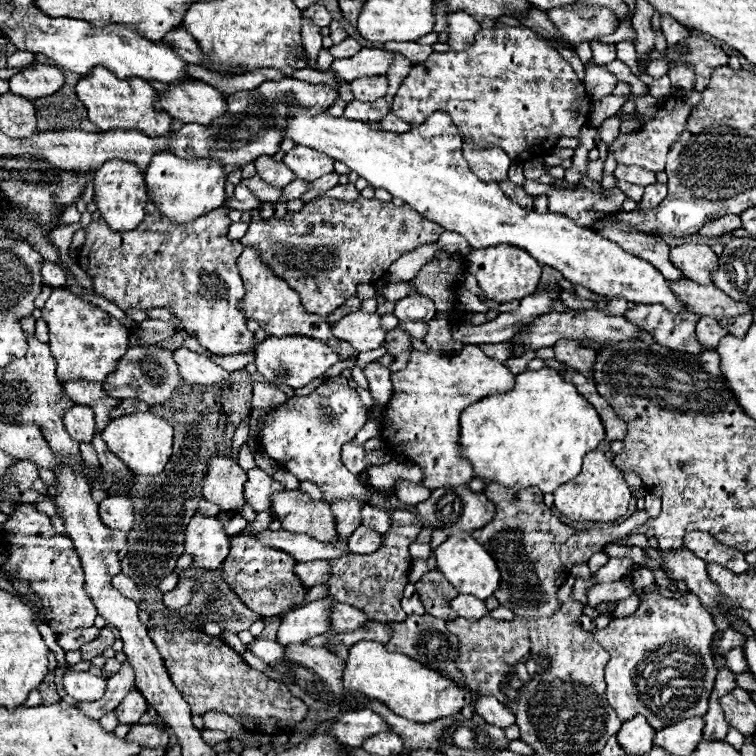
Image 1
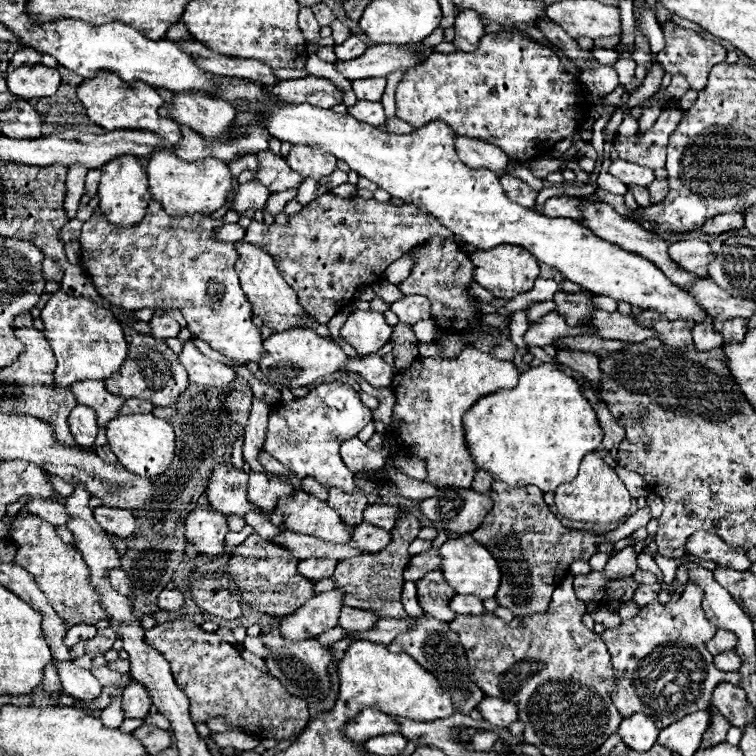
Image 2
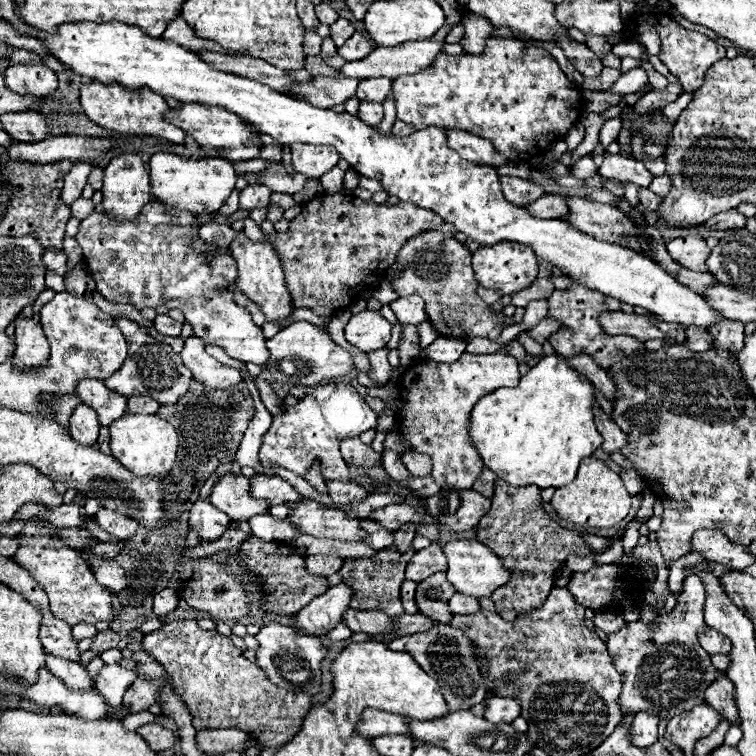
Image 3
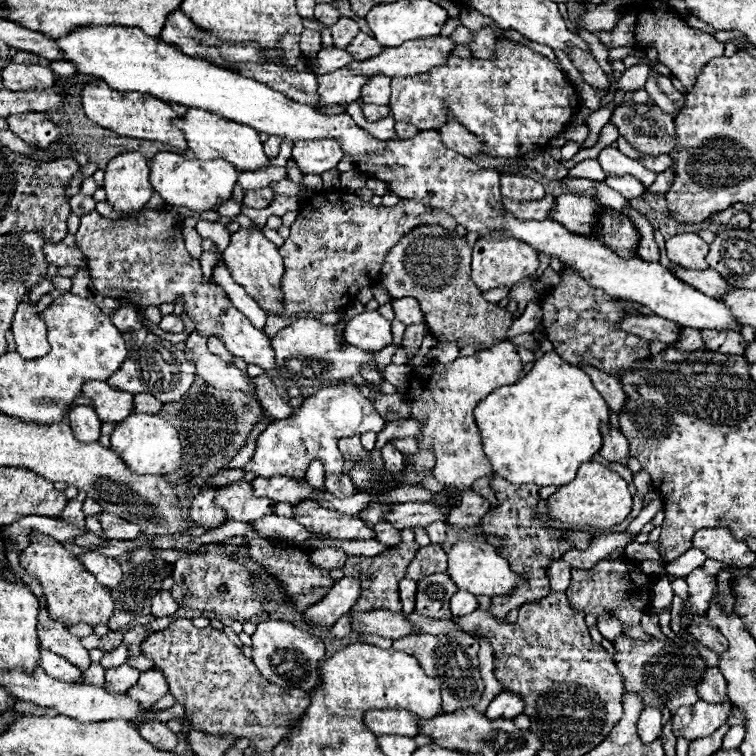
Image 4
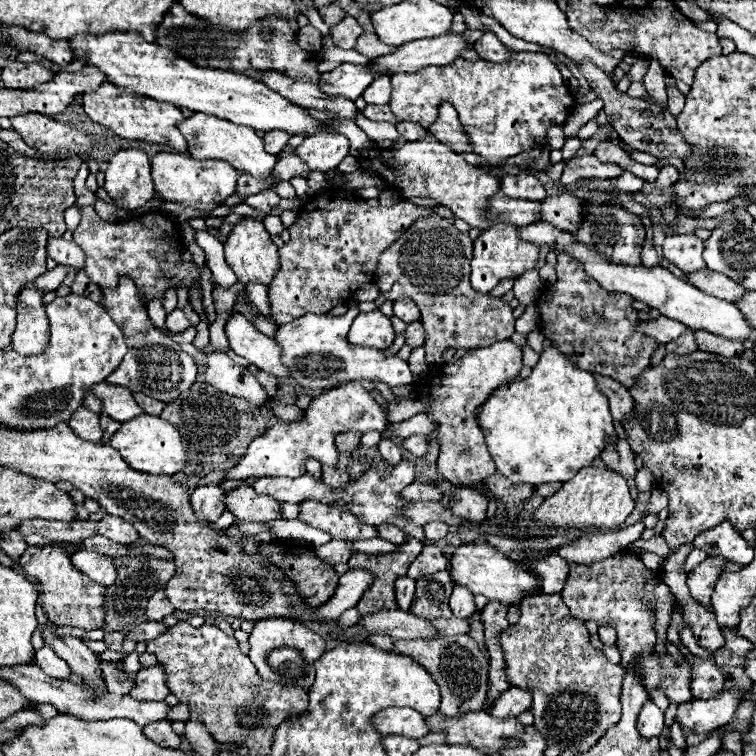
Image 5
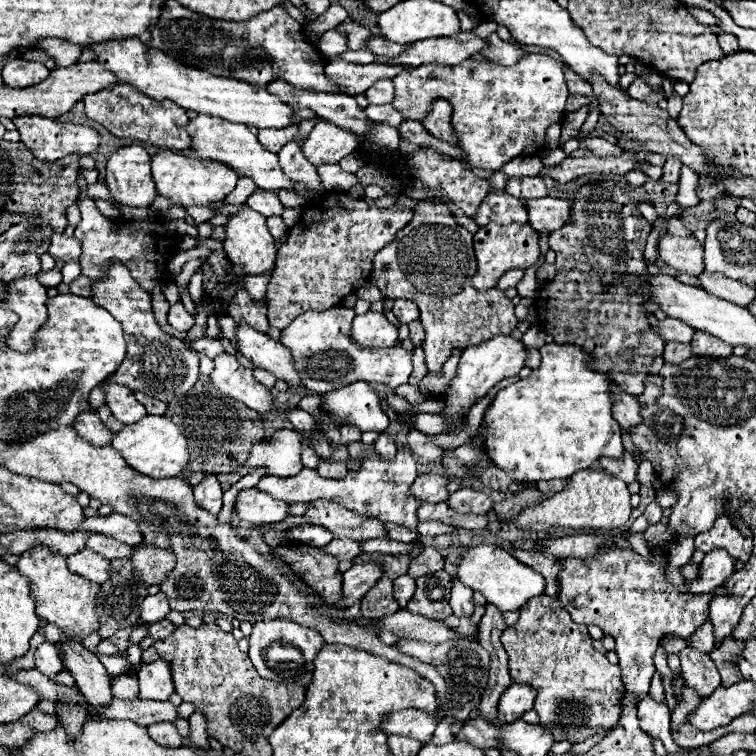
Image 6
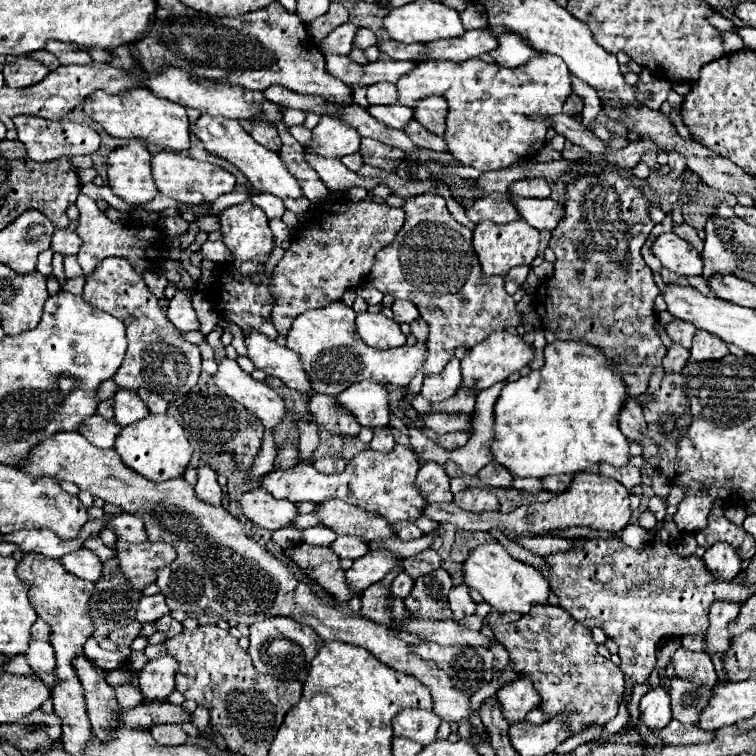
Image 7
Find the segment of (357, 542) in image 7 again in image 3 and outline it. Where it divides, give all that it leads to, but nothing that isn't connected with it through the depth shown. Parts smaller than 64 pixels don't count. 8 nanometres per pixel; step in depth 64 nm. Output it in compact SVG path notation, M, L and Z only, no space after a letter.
M320 554L320 556L308 556L306 568L308 568L308 572L318 574L318 576L330 576L330 574L334 574L334 572L340 570L342 562L344 562L344 560L338 558L338 556Z

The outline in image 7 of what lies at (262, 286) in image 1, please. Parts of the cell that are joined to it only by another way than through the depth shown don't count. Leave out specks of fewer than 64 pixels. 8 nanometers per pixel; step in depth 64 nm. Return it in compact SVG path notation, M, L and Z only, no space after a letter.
M250 200L230 206L224 214L220 214L220 226L224 236L222 242L236 260L264 264L266 256L274 250L268 218L260 212L260 208L252 206Z

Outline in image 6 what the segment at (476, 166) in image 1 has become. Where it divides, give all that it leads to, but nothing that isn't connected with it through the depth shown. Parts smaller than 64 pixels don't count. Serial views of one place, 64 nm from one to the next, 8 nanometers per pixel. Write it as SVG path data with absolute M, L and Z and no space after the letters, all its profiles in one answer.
M434 100L432 112L424 120L424 126L438 140L448 140L452 146L458 146L456 132L452 128L452 106L446 100Z

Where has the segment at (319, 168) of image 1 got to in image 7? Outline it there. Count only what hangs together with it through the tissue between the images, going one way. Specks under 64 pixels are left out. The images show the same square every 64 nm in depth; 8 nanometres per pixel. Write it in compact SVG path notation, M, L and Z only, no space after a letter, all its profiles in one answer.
M322 116L318 126L312 130L312 140L306 146L306 152L318 154L322 158L342 158L356 154L360 150L360 134L342 124L340 120Z

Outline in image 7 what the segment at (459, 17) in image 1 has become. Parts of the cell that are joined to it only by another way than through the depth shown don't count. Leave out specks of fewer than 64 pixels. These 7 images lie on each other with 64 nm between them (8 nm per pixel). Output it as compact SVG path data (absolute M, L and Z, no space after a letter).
M500 34L498 44L500 44L500 48L496 48L496 52L490 52L490 56L496 60L496 64L506 66L506 68L518 68L528 58L538 54L516 34Z

